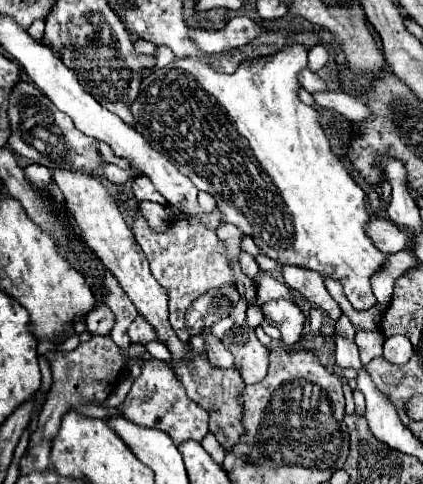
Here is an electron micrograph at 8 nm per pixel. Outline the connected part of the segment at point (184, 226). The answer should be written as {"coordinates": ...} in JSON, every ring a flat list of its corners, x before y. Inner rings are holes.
{"coordinates":[[133,211,133,233,137,243,141,245,143,253,149,257,151,273,167,289,169,297,169,313,171,313,171,325,179,339,185,343,189,341,189,333,185,331,185,311,187,307,201,297,207,289,223,287,225,283,233,283,233,269,229,267,229,257,223,247,223,243,217,239,215,231,205,229,197,217,183,215,179,221,175,221,165,233,153,233,147,225,147,221,139,215,139,211]]}

